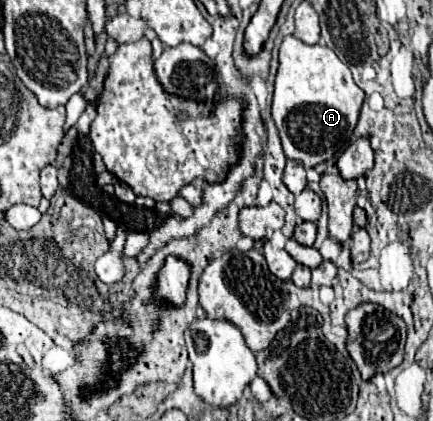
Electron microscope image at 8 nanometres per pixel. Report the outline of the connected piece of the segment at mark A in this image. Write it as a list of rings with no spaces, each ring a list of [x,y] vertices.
[[[294,35],[280,45],[280,67],[274,83],[272,117],[280,131],[288,159],[300,161],[306,169],[346,149],[358,121],[364,91],[354,83],[350,69],[326,45],[306,45]]]

